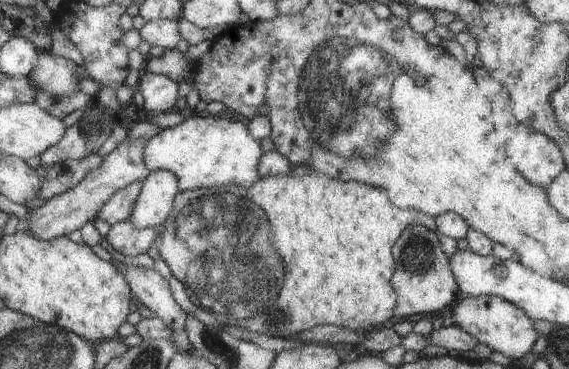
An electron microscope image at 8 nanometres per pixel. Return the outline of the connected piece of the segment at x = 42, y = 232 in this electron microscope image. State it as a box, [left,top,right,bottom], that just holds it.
[23,137,151,241]

